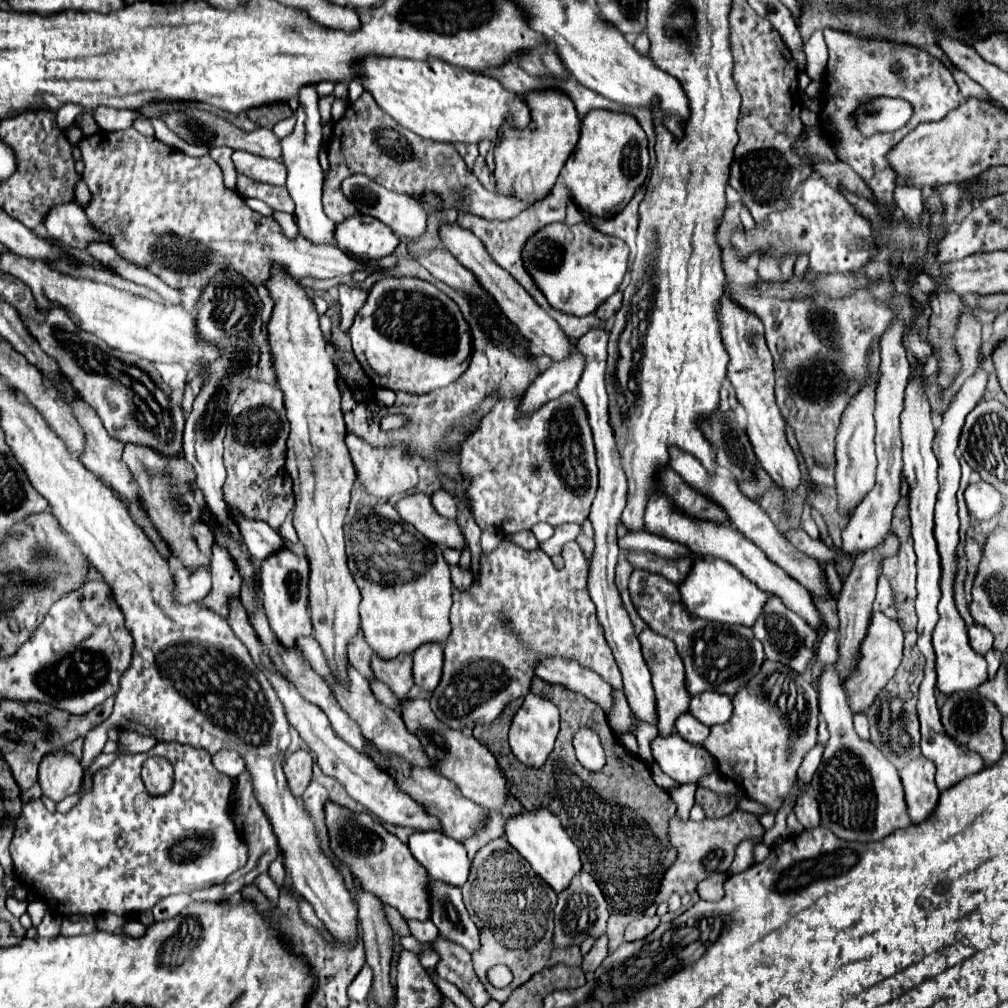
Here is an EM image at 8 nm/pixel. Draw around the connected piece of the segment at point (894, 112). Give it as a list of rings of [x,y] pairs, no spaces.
[[[876,98],[864,106],[860,106],[858,128],[864,136],[872,136],[876,132],[894,132],[902,128],[912,116],[912,106],[898,98]]]

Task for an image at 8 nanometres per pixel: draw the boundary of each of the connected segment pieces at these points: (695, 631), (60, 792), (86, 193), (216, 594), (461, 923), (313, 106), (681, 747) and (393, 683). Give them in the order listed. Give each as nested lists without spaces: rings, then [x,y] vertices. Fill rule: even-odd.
[[[634,570],[628,590],[640,618],[654,632],[670,638],[676,644],[678,654],[684,660],[686,688],[690,696],[702,694],[706,690],[734,696],[736,690],[740,686],[746,686],[746,682],[760,670],[764,652],[750,628],[736,624],[724,626],[720,622],[692,618],[692,614],[688,614],[688,610],[684,610],[684,604],[680,602],[678,586],[674,582],[668,582],[664,576],[648,570]]]
[[[50,752],[40,762],[38,782],[44,796],[48,796],[54,802],[60,802],[66,796],[80,790],[82,774],[84,770],[72,754]]]
[[[83,179],[79,180],[75,188],[75,201],[86,207],[91,200],[91,193]]]
[[[212,546],[212,590],[206,594],[202,604],[216,614],[228,614],[228,598],[232,594],[240,594],[242,578],[236,570],[236,564],[232,562],[232,556],[228,550],[220,550],[220,546]]]
[[[430,880],[428,898],[430,898],[430,920],[436,924],[440,934],[464,946],[468,952],[478,950],[480,932],[466,912],[460,888],[448,886],[438,880]]]
[[[302,86],[300,88],[300,106],[296,110],[296,128],[290,136],[282,138],[282,154],[284,154],[284,164],[288,168],[288,182],[286,188],[296,204],[296,220],[298,220],[298,230],[304,234],[310,242],[316,244],[330,244],[334,238],[334,228],[336,224],[324,214],[322,210],[322,168],[318,162],[318,152],[322,144],[322,120],[318,112],[318,92],[316,86]]]
[[[680,734],[656,736],[650,744],[656,764],[680,784],[698,784],[698,780],[716,770],[714,758],[700,746],[690,744]]]
[[[400,654],[392,660],[382,660],[378,656],[372,658],[370,668],[374,672],[376,678],[380,678],[382,682],[386,682],[390,686],[390,690],[404,700],[408,690],[414,686],[414,678],[412,678],[412,656],[410,654]]]

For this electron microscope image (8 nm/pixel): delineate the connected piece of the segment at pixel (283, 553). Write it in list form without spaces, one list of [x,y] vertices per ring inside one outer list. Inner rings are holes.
[[[284,544],[284,548],[270,554],[260,566],[260,590],[262,590],[264,610],[268,614],[268,620],[276,638],[284,646],[296,648],[298,636],[312,634],[312,620],[308,614],[308,560],[306,556],[294,554],[290,544]]]

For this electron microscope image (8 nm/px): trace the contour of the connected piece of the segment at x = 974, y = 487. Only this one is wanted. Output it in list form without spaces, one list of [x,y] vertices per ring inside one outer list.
[[[984,480],[968,484],[964,498],[966,498],[966,506],[968,506],[970,514],[974,516],[974,520],[980,520],[980,522],[990,520],[1002,508],[1000,492]]]

